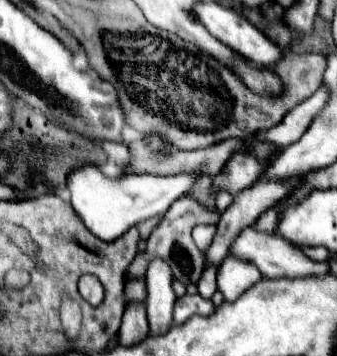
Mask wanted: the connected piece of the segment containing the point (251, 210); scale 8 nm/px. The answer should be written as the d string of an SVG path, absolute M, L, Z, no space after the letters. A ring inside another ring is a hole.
M291 179L291 181L287 181L287 183L279 183L279 181L259 181L259 183L255 183L253 187L249 187L249 189L241 191L241 193L237 193L235 199L233 199L233 203L227 207L227 211L225 211L225 213L221 215L221 219L219 219L219 229L217 229L217 233L215 233L215 237L213 237L211 247L207 247L207 249L203 251L203 255L205 255L205 267L219 265L219 263L225 259L225 255L229 253L229 243L233 241L233 235L237 235L237 231L243 231L243 227L253 225L253 221L255 221L261 213L265 213L269 207L273 207L277 201L281 201L289 191L293 191L293 189L297 187L297 183L299 183L299 179Z

